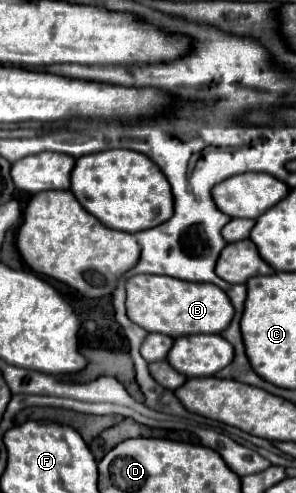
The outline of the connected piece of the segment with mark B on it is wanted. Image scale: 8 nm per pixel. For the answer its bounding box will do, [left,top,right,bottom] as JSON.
[126,275,234,335]

